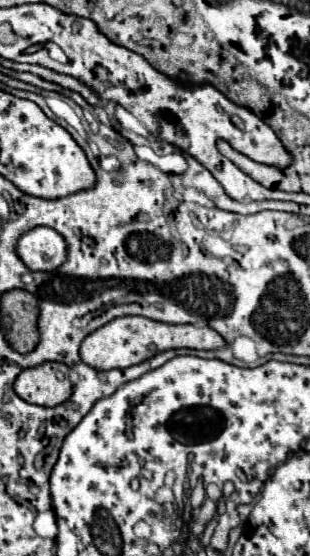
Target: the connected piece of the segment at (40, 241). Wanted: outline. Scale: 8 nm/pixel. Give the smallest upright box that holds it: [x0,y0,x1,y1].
[17,227,65,271]

